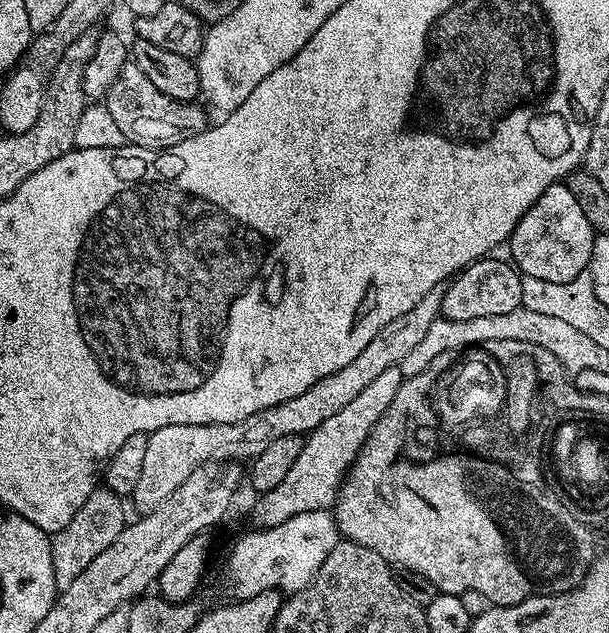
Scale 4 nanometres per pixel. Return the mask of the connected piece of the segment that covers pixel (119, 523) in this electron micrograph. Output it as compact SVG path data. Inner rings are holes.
M96 488L89 500L85 500L85 504L77 508L77 516L69 520L65 529L53 535L51 555L56 587L73 584L73 580L77 580L77 576L81 576L81 572L85 572L85 568L89 568L89 564L93 564L93 560L97 560L97 556L101 556L101 552L105 552L105 548L109 548L109 544L117 540L117 536L121 536L123 527L129 521L129 515L123 511L123 504L124 499L111 489Z

